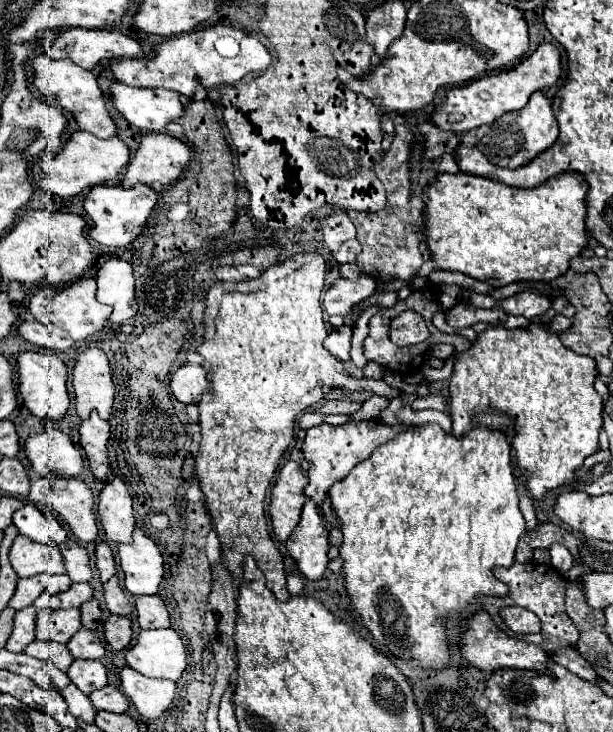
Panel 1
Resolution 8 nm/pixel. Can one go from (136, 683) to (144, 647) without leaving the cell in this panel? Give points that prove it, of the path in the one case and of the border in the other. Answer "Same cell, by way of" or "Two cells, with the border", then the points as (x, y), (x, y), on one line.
Two cells, with the border (127, 665), (129, 666), (129, 668), (133, 668), (133, 670), (136, 670), (137, 672), (144, 674), (145, 676), (151, 678), (172, 680), (176, 683)

